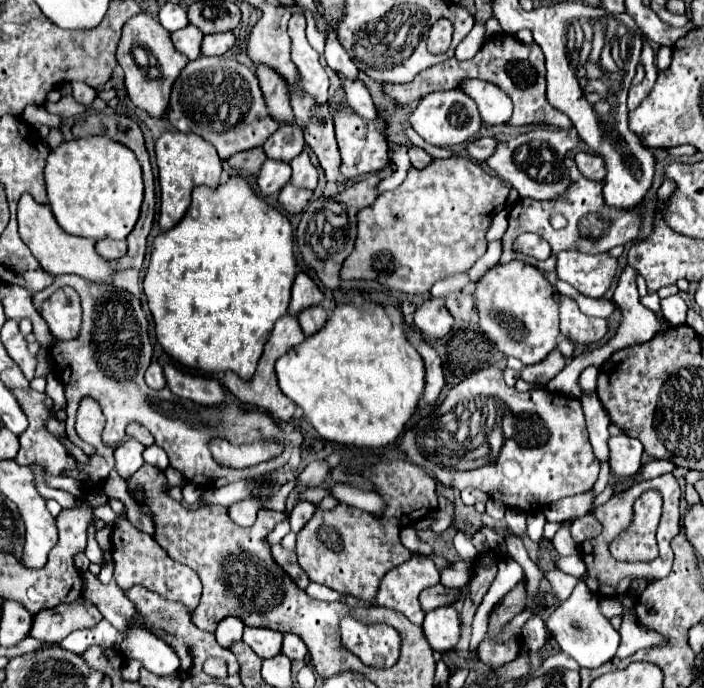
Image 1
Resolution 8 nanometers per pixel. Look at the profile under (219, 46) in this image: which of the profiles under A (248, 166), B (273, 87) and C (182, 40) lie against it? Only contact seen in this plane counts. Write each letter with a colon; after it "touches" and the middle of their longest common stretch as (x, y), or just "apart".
A: apart
B: apart
C: touches (200, 45)

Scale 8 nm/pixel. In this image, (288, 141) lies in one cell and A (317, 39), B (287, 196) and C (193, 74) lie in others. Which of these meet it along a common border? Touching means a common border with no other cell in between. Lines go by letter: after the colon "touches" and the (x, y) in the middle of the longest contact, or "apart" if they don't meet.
A: apart
B: apart
C: touches (270, 136)

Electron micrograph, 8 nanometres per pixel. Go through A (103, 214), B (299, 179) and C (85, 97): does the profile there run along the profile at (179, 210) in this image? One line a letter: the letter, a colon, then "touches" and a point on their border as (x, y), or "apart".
A: apart
B: apart
C: apart

